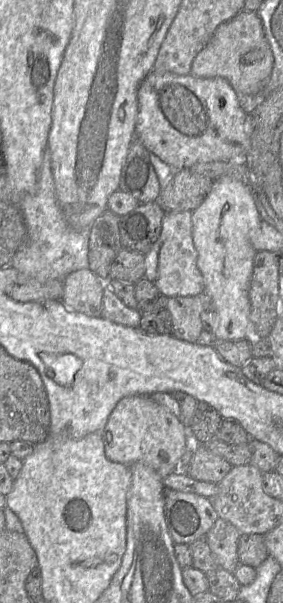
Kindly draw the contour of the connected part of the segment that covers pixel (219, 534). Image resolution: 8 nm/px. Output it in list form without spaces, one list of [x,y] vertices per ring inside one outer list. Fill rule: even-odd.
[[[218,518],[205,538],[219,568],[233,573],[239,566],[238,540],[241,533],[230,522]]]

